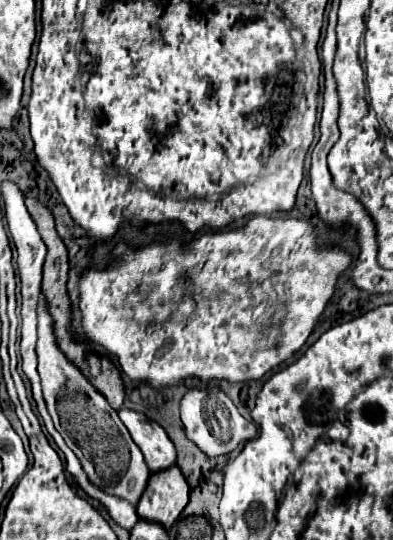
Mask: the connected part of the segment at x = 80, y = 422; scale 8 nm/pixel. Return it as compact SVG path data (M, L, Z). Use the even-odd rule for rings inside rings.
M45 295L39 297L37 307L37 371L41 375L43 397L47 403L47 411L55 423L55 429L61 433L69 449L79 457L85 473L93 483L97 483L105 493L125 497L133 505L137 505L147 479L149 467L145 461L135 461L133 443L121 443L121 435L117 433L117 411L93 389L93 383L73 365L65 353L61 353L57 345L57 337L53 331L53 319L47 311Z

